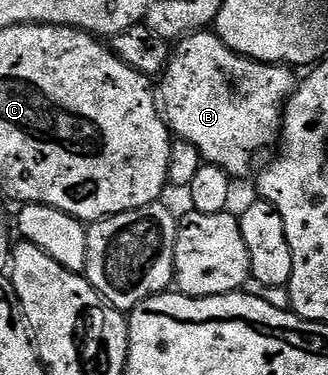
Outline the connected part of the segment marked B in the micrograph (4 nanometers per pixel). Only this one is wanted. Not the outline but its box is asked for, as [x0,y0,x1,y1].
[159,29,299,177]

